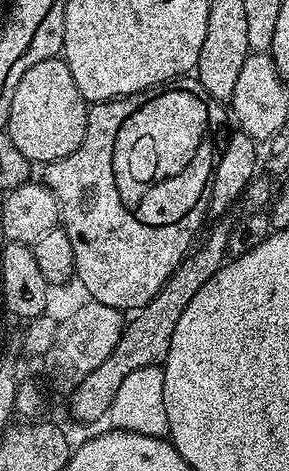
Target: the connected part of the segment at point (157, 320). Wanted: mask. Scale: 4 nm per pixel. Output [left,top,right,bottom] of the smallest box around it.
[68,221,229,423]

